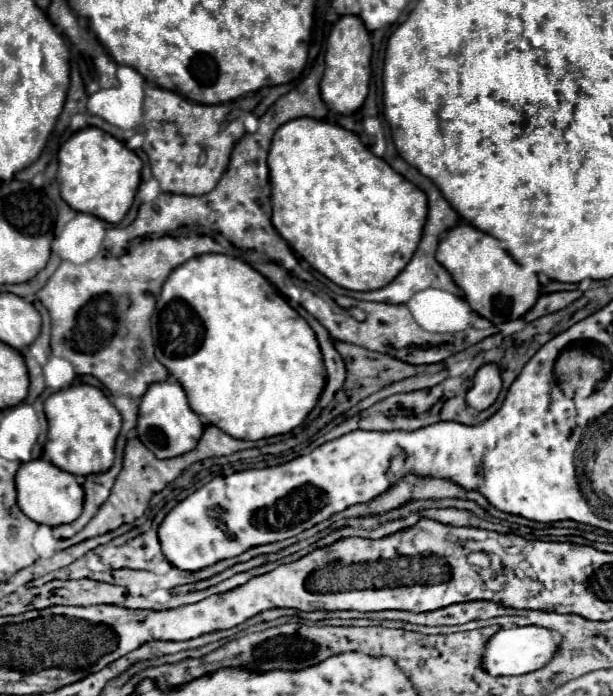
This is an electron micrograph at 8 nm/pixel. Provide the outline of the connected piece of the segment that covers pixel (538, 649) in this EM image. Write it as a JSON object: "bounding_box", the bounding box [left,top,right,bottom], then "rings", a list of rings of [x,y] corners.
{"bounding_box":[482,625,558,677],"rings":[[[528,625],[528,627],[510,627],[510,629],[500,629],[496,635],[492,635],[484,647],[482,653],[482,669],[490,673],[492,677],[500,675],[524,675],[530,671],[536,671],[544,667],[552,655],[556,653],[558,643],[554,639],[554,633],[544,627]]]}

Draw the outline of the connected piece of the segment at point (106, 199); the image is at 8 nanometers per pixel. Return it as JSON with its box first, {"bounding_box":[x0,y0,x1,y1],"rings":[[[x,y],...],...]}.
{"bounding_box":[58,127,142,225],"rings":[[[86,127],[74,133],[58,151],[58,175],[62,199],[76,211],[92,213],[106,223],[118,225],[134,203],[142,161],[122,141],[98,127]]]}

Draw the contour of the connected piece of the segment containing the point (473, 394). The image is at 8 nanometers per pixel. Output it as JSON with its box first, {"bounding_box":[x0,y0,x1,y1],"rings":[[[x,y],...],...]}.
{"bounding_box":[466,363,502,411],"rings":[[[484,363],[476,371],[472,387],[466,393],[466,405],[476,411],[484,411],[496,401],[500,389],[502,389],[500,367],[496,363]]]}

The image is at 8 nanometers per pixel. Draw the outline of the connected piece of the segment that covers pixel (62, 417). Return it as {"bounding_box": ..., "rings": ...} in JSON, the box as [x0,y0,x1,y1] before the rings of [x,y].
{"bounding_box":[42,385,122,475],"rings":[[[72,385],[56,391],[44,401],[44,413],[48,417],[48,441],[42,457],[46,461],[72,475],[106,473],[112,467],[122,417],[100,389],[90,385]]]}

